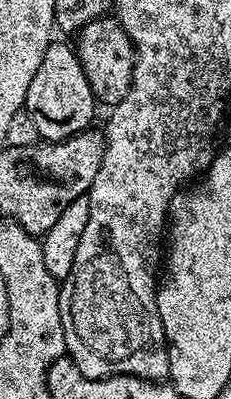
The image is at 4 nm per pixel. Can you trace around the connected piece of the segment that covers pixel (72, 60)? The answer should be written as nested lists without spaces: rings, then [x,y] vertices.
[[[51,43],[48,51],[44,51],[44,60],[28,87],[24,108],[32,115],[32,123],[36,123],[36,131],[43,141],[63,141],[91,128],[96,102],[92,87],[88,87],[84,67],[71,46],[69,49],[66,45]]]

